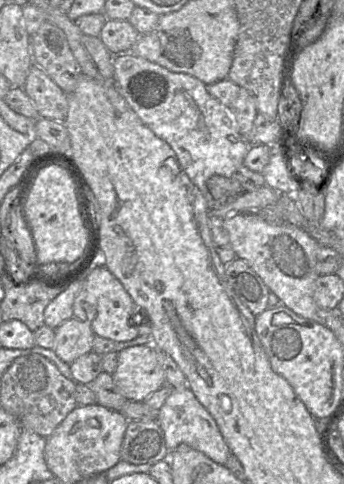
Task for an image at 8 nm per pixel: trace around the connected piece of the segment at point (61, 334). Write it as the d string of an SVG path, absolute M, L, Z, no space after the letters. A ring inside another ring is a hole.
M72 317L55 329L54 349L56 355L67 364L92 351L95 334L90 326Z

